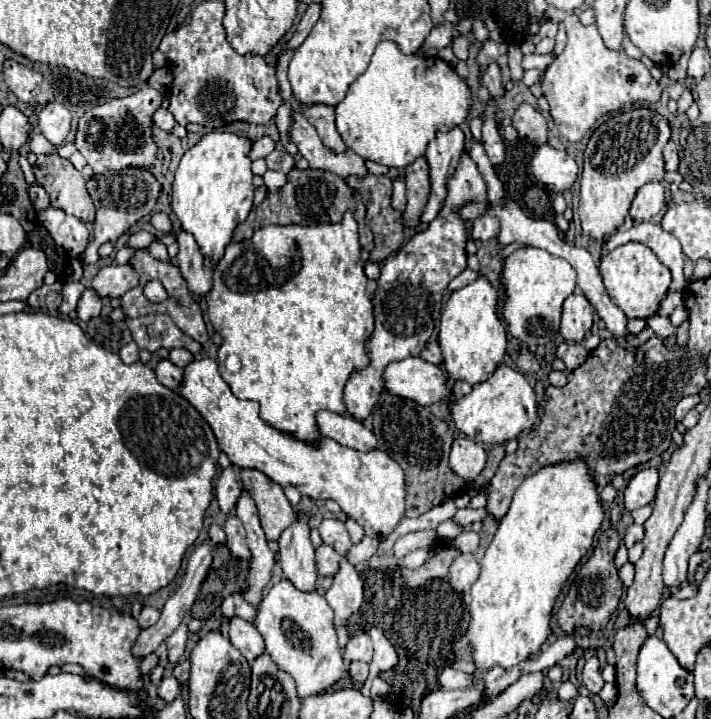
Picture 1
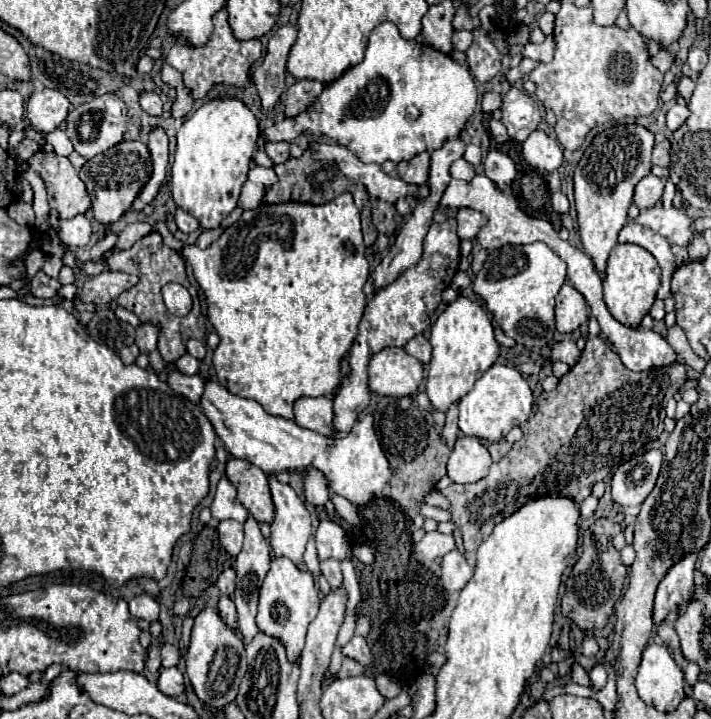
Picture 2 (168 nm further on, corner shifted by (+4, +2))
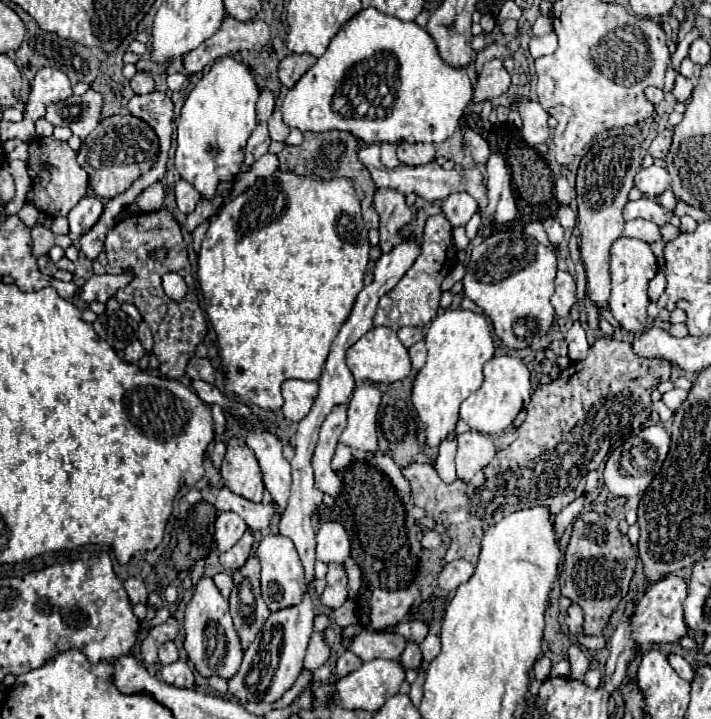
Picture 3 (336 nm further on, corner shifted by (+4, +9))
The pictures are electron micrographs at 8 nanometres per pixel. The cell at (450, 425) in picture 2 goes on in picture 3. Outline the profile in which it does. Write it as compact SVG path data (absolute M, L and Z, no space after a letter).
M443 441L439 447L439 455L435 461L435 469L439 473L439 477L445 483L451 483L457 479L455 475L455 451L457 451L457 441Z

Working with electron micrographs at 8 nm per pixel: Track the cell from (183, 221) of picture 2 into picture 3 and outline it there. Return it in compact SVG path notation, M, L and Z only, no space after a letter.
M179 179L179 181L175 183L175 197L177 197L179 211L185 213L185 215L191 213L191 211L195 209L197 201L201 199L201 197L199 197L199 191L197 191L191 183L187 183L187 181L183 181L183 179Z

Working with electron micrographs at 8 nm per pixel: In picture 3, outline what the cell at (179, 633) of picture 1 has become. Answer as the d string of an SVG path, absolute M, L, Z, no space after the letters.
M173 641L165 643L159 647L159 661L161 665L169 665L169 663L175 663L179 659L179 653L177 653L177 647Z

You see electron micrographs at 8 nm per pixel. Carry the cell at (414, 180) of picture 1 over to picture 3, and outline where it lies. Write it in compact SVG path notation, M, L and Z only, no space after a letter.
M401 143L397 157L405 165L425 165L435 159L435 147L431 143Z

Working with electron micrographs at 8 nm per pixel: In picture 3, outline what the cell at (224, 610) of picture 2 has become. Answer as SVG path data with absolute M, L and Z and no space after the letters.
M221 571L221 573L217 573L217 575L213 577L213 581L215 581L215 585L219 587L221 595L223 595L223 597L229 597L231 587L233 587L233 579L231 579L231 575L225 573L225 571Z

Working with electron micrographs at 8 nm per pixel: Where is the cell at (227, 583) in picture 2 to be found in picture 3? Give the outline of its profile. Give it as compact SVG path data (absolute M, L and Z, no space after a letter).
M247 529L247 531L243 533L243 537L241 537L229 551L221 553L221 555L219 555L219 561L221 561L221 565L225 567L225 571L231 573L231 571L239 569L239 567L247 561L249 553L251 553L251 549L253 549L253 543L255 543L253 531Z

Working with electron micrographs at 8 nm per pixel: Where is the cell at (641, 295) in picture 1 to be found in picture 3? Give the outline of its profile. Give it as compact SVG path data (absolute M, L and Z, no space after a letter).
M619 237L611 247L611 299L609 299L609 311L619 321L621 329L627 333L639 333L647 325L647 283L657 273L657 261L651 253L649 245L639 239Z

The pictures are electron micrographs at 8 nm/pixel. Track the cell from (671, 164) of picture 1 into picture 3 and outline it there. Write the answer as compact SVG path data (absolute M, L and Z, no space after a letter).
M665 129L665 131L657 133L657 137L649 145L649 153L653 155L653 159L665 159L665 155L671 147L671 135L673 135L671 129Z

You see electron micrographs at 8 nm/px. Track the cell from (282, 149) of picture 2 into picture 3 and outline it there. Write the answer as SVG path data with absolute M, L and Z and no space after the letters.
M275 109L273 115L271 115L271 121L269 121L269 133L271 133L271 139L275 141L285 141L285 137L289 135L289 127L283 123L281 119L281 111Z

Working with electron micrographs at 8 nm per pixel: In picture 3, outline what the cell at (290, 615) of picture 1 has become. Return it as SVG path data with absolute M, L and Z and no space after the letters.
M265 535L255 549L255 557L261 563L261 591L269 609L279 611L297 605L305 593L305 577L293 541L283 535Z

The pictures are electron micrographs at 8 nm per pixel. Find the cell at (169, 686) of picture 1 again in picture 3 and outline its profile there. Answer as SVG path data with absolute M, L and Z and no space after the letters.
M175 661L171 665L165 665L161 669L163 681L175 687L183 687L183 689L191 689L195 685L195 675L191 671L191 667L185 661Z

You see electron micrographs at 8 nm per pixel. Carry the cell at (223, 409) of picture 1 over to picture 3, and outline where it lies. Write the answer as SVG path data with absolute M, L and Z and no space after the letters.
M369 381L355 387L351 395L341 441L353 449L357 459L367 459L369 451L377 451L377 411L381 395L377 385Z

